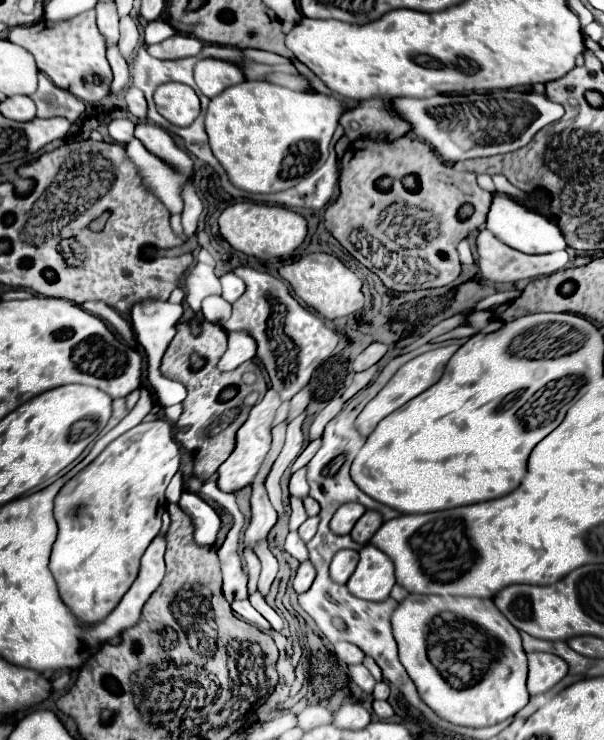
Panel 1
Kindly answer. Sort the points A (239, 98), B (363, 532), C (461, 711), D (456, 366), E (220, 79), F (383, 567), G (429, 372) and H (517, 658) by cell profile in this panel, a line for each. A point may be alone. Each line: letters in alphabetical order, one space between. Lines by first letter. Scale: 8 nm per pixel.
A
B
C H
D
E
F
G

